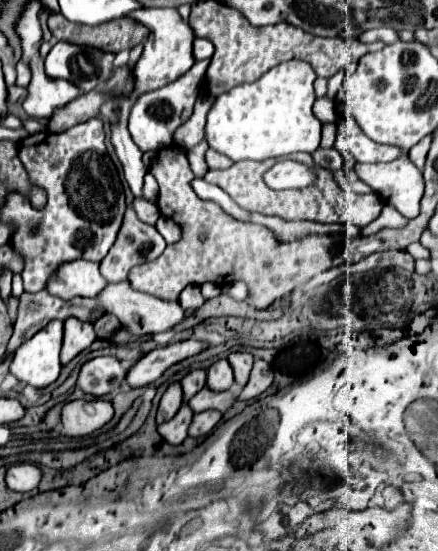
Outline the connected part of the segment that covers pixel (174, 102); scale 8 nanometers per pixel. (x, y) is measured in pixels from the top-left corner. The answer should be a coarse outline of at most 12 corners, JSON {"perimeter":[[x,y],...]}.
{"perimeter":[[209,60],[137,98],[129,132],[143,152],[173,144]]}

